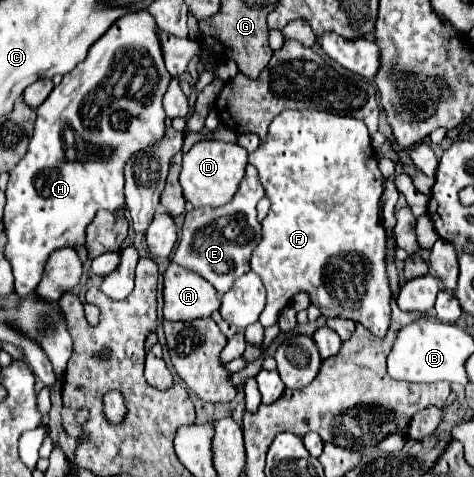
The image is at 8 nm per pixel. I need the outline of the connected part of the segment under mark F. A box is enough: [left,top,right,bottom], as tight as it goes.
[249,110,391,338]

